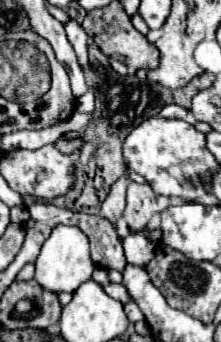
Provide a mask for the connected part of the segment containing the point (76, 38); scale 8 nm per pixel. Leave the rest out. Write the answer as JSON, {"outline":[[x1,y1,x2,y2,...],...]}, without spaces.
{"outline":[[73,17,65,23,65,31,67,31,69,43,73,45,77,57,79,57,79,65,87,67,89,65,89,61,87,61,87,33,83,31,83,27]]}

